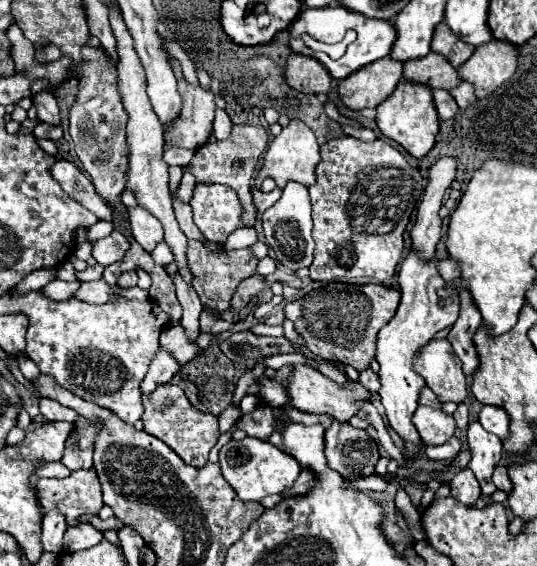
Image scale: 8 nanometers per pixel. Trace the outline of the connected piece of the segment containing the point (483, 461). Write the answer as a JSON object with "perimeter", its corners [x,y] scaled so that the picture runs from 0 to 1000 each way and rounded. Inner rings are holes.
{"perimeter":[[[888,742],[873,749],[870,781],[873,781],[873,795],[877,795],[877,816],[870,823],[885,834],[892,855],[896,855],[896,869],[903,876],[911,876],[926,866],[922,855],[914,852],[914,837],[933,809],[937,784],[933,784],[929,770],[903,763],[903,756]]]}

